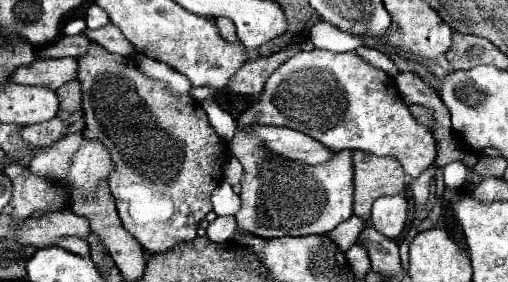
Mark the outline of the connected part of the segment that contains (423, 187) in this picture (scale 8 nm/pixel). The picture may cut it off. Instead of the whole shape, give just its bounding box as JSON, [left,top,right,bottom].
[411,165,435,207]

